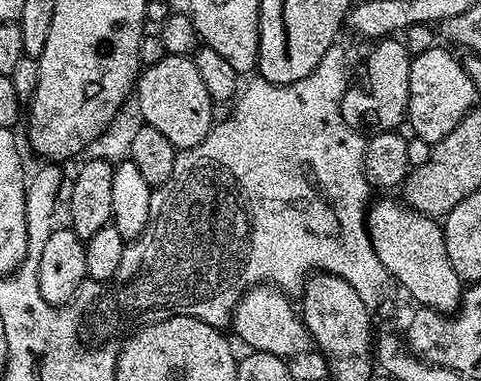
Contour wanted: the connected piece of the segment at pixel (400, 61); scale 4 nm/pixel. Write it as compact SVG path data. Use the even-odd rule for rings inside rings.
M395 36L380 38L367 54L367 75L360 86L352 85L343 93L341 116L349 128L358 130L364 135L380 134L386 130L398 131L407 117L409 100L409 72L411 71L412 54L405 44Z

